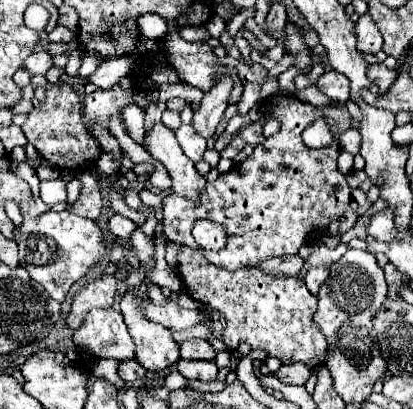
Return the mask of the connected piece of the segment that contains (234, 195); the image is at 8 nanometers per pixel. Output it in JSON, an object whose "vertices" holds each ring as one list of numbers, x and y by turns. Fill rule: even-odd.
{"vertices":[[273,96,263,102,261,112,267,118,279,120,281,128,277,134,257,144,253,154,243,160,237,168,207,182,199,202,191,202,175,192,163,198,163,234,167,240,199,248,191,236,193,222,197,218,207,218,223,224,227,228,227,244,219,252,203,252,203,256,227,270,239,270,249,266,259,266,263,260,283,254,297,254,299,248,311,238,327,228,333,218,341,218,345,210,363,216,371,202,363,190,355,190,347,184,345,174,337,168,337,158,341,152,339,136,353,128,351,114,345,106,311,106,303,104,291,96],[317,118,325,118,333,142,321,150,311,150,301,142,301,132,311,126]]}

